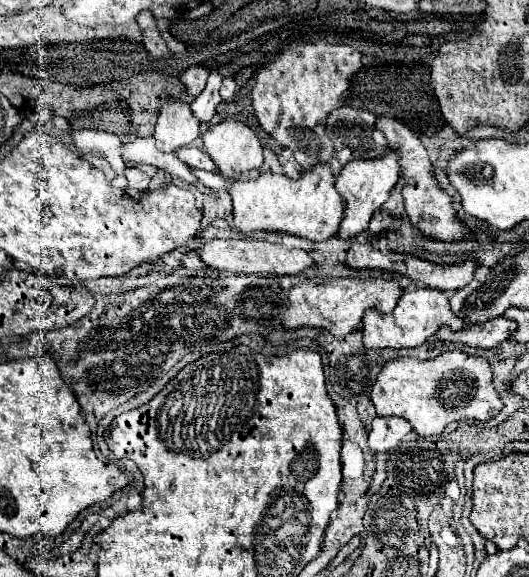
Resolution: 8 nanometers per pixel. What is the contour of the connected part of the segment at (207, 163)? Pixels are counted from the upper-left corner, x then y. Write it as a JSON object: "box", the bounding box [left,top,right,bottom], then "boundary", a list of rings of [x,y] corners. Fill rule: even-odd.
{"box":[176,147,216,171],"boundary":[[[182,147],[176,151],[176,157],[194,169],[204,169],[204,171],[216,169],[214,161],[202,149],[196,149],[196,147]]]}

